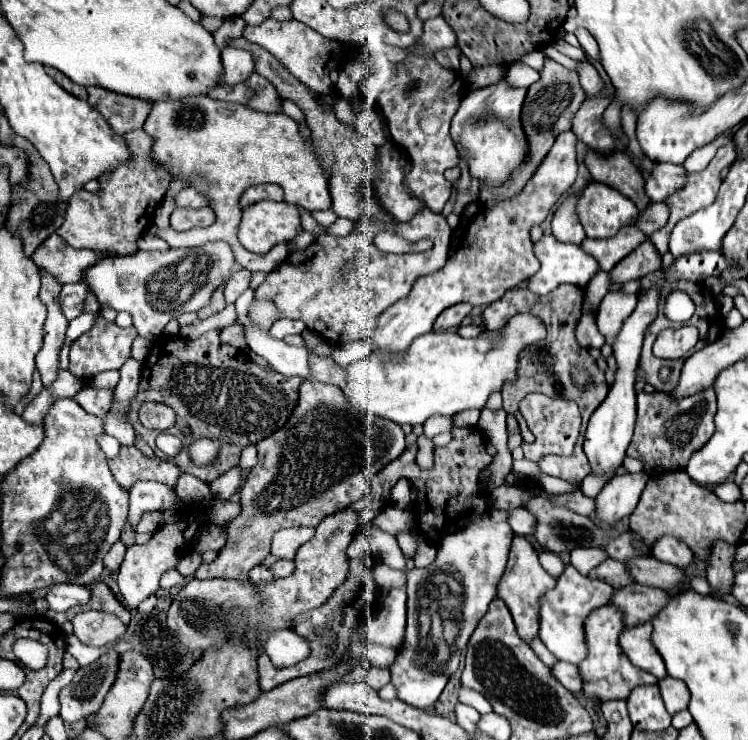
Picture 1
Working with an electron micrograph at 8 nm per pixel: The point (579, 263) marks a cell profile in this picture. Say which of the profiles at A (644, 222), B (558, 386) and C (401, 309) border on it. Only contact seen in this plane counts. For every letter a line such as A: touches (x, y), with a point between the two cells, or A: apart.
A: apart
B: touches (553, 289)
C: touches (537, 259)

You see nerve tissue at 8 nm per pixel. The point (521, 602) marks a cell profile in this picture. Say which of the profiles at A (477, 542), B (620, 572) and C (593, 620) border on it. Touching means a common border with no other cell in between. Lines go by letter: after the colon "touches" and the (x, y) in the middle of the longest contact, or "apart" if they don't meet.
A: touches (507, 567)
B: apart
C: apart

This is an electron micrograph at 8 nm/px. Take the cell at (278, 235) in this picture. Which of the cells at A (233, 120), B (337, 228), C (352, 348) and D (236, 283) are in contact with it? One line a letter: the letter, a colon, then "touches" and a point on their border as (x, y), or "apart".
A: touches (243, 245)
B: apart
C: apart
D: apart

